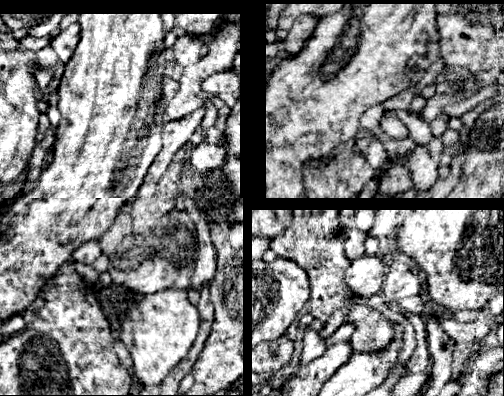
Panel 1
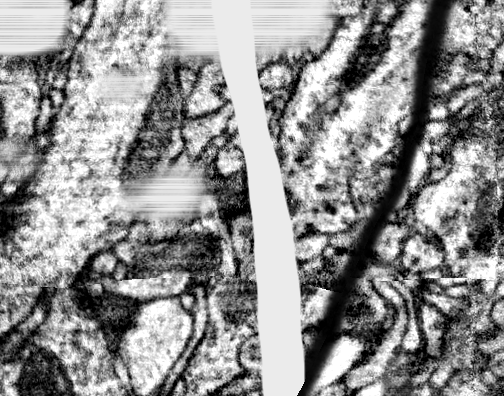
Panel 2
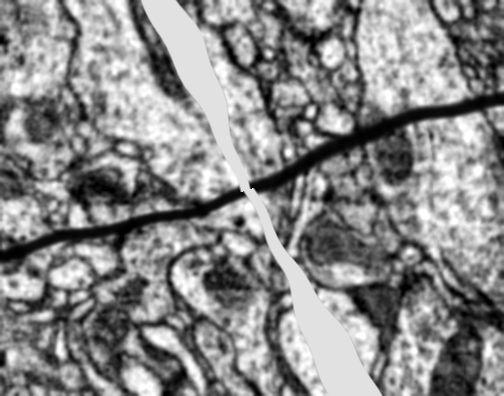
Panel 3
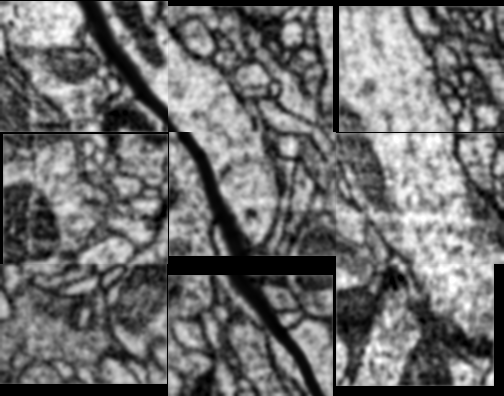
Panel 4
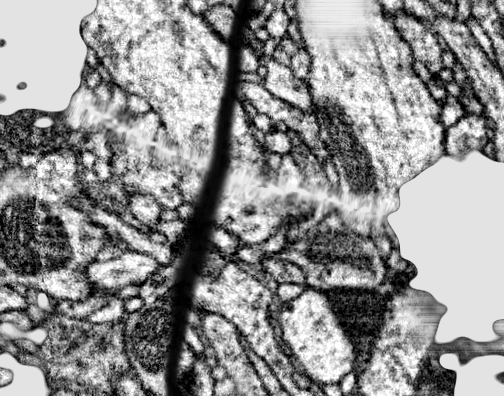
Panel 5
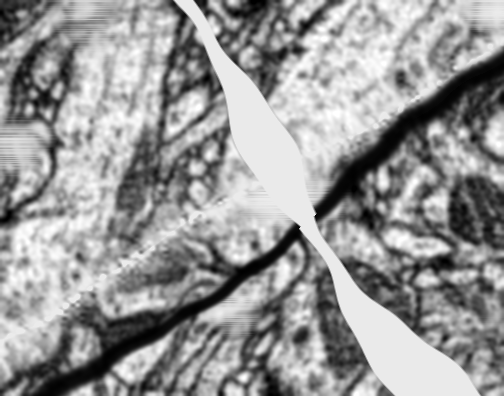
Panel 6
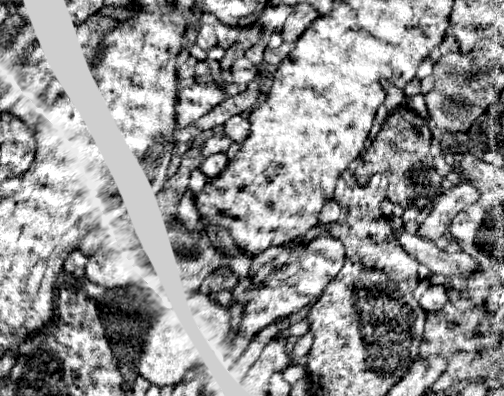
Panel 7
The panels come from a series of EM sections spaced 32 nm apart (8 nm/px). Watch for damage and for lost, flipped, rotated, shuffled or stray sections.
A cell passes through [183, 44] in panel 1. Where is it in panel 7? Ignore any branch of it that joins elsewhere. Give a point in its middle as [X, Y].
[206, 39]

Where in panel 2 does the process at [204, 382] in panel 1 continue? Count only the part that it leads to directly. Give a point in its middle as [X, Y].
[240, 304]

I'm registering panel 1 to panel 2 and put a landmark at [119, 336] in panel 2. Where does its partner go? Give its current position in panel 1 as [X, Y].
[124, 325]

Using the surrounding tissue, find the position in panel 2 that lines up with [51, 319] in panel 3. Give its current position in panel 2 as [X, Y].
[421, 303]

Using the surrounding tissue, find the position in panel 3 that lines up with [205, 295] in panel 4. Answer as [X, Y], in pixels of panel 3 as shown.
[169, 305]

